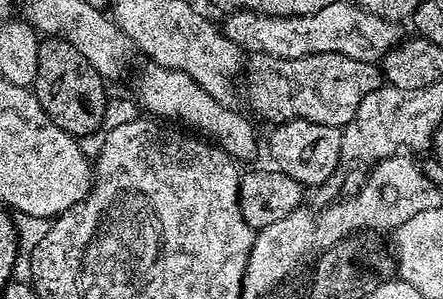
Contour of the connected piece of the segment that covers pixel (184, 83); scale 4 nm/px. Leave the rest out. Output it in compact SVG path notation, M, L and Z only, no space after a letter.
M146 64L134 82L132 94L147 115L158 120L169 120L171 123L181 124L197 132L203 139L219 146L224 153L235 160L250 158L258 150L258 134L254 131L253 124L244 115L229 110L231 107L227 103L208 96L208 92L204 92L204 88L196 84L196 80L192 80L192 76L184 72L167 66Z

